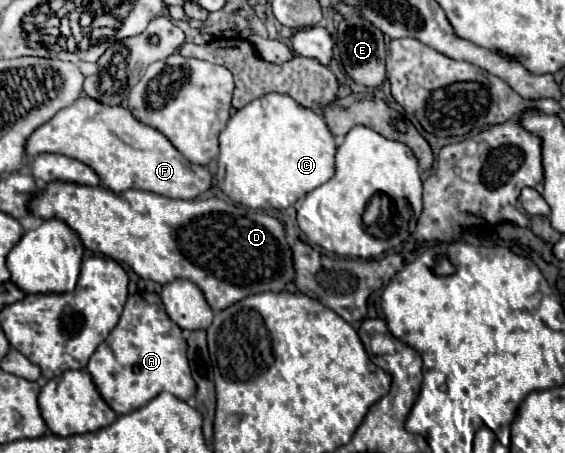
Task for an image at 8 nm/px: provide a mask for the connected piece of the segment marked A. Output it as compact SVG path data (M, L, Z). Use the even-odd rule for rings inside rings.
M157 293L129 295L117 327L91 355L87 373L105 403L119 415L147 405L159 393L171 393L187 401L197 389L185 355L185 339L181 329L165 313Z

